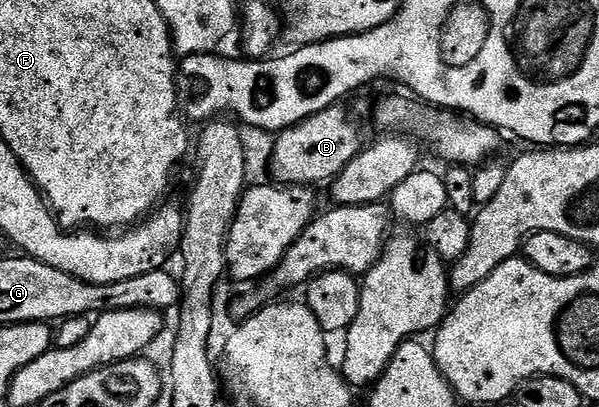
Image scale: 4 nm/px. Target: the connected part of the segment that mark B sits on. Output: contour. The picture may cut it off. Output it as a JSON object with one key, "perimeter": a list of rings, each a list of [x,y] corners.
{"perimeter":[[[342,105],[329,107],[297,123],[295,127],[277,132],[274,156],[270,159],[270,171],[274,174],[272,179],[275,184],[309,188],[313,188],[316,183],[329,184],[362,152],[362,131],[344,108]]]}

